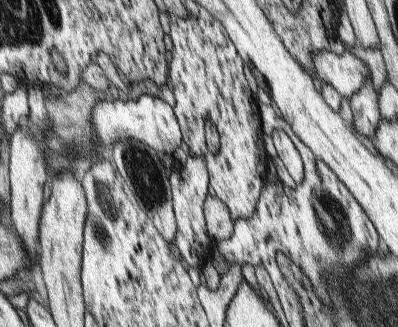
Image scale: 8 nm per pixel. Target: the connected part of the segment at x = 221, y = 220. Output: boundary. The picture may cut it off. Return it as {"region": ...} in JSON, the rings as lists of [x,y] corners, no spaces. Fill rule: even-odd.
{"region":[[[210,192],[203,204],[204,217],[209,238],[213,246],[221,240],[229,240],[233,234],[233,221],[227,206]]]}

